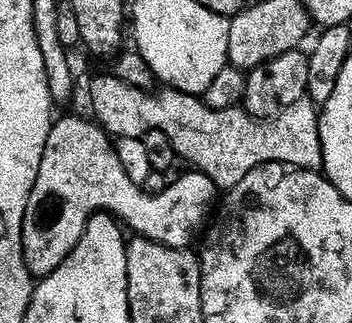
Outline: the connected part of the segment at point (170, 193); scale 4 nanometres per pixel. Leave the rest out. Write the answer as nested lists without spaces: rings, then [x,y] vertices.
[[[57,118],[53,122],[52,132],[46,141],[42,165],[38,169],[38,181],[30,193],[22,229],[24,260],[33,277],[43,277],[54,273],[54,269],[58,269],[58,265],[62,265],[62,261],[70,257],[86,225],[95,215],[107,213],[113,219],[126,225],[129,232],[136,231],[132,233],[139,238],[160,243],[163,247],[187,248],[191,244],[188,242],[196,234],[199,236],[202,228],[209,222],[208,207],[217,206],[218,189],[214,181],[210,181],[210,177],[199,173],[188,173],[192,175],[182,176],[173,187],[168,187],[157,195],[147,195],[141,184],[134,183],[126,177],[126,171],[122,169],[122,163],[118,161],[118,153],[108,132],[99,123],[91,118],[88,119]]]

